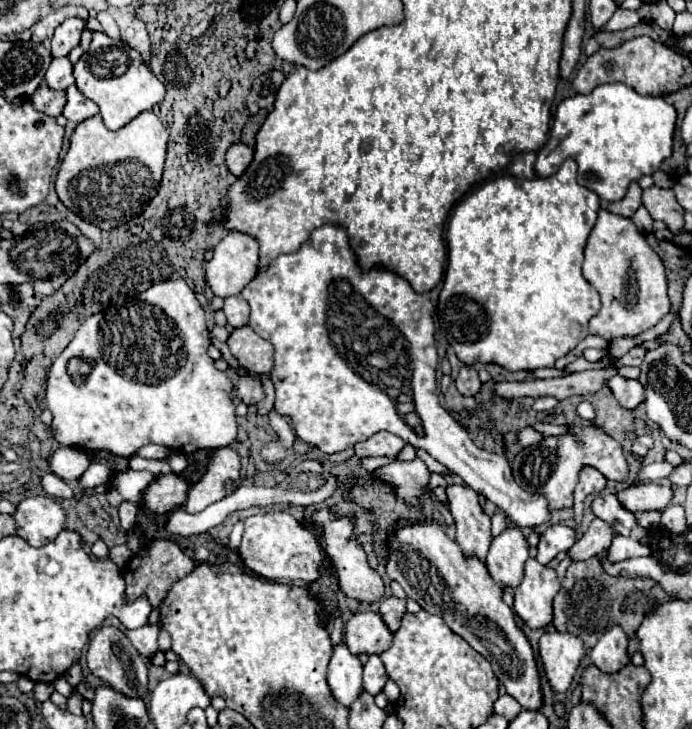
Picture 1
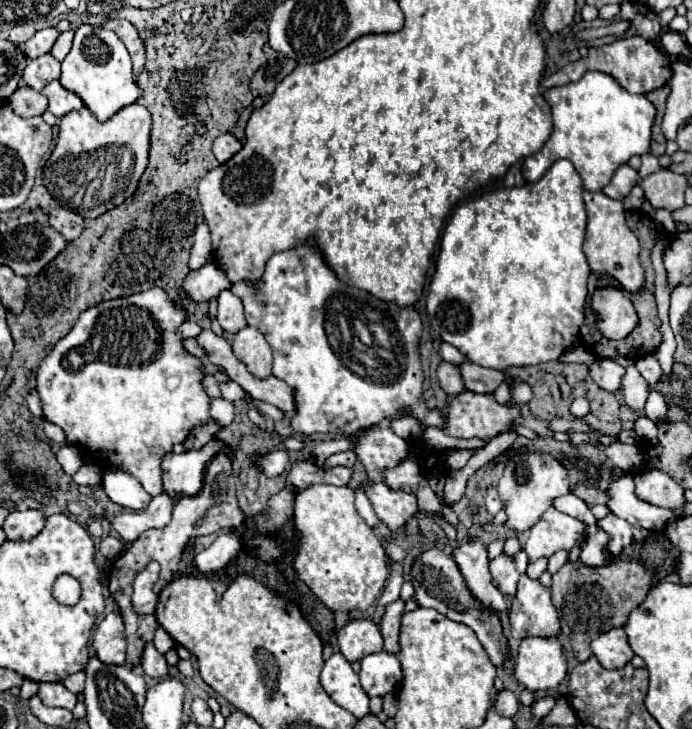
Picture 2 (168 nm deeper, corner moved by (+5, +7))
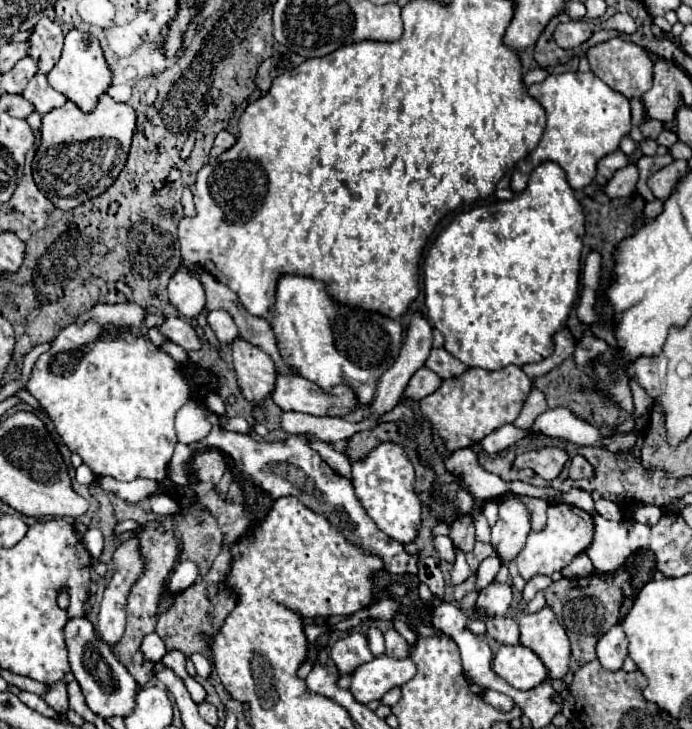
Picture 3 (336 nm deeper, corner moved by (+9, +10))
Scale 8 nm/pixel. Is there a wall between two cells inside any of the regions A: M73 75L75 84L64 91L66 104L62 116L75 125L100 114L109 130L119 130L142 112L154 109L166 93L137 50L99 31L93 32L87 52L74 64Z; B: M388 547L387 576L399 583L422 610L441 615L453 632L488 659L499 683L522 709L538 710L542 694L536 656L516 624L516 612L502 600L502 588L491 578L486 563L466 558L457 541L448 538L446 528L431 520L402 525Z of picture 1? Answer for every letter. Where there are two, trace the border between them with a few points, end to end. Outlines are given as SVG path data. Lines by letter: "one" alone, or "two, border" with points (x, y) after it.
A: two, border (73, 85), (98, 107), (100, 113)
B: one

